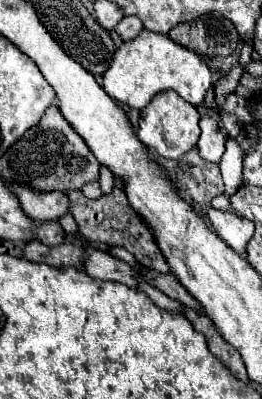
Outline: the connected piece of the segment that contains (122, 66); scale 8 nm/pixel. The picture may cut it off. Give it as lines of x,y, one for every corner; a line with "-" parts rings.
144,30
138,38
124,42
116,50
114,60
102,76
102,86
110,98
136,110
144,110
152,96
166,88
176,90
184,100
198,106
204,102
206,92
212,86
212,74
202,66
202,58
194,50
190,52
184,46
178,46
164,34

